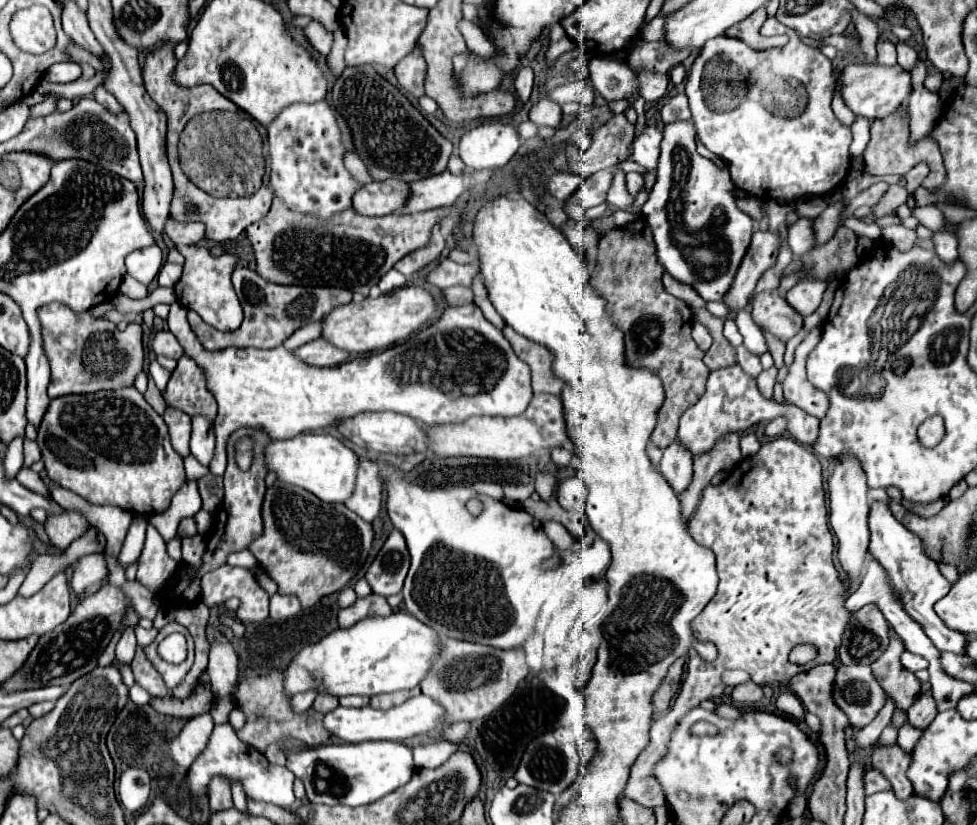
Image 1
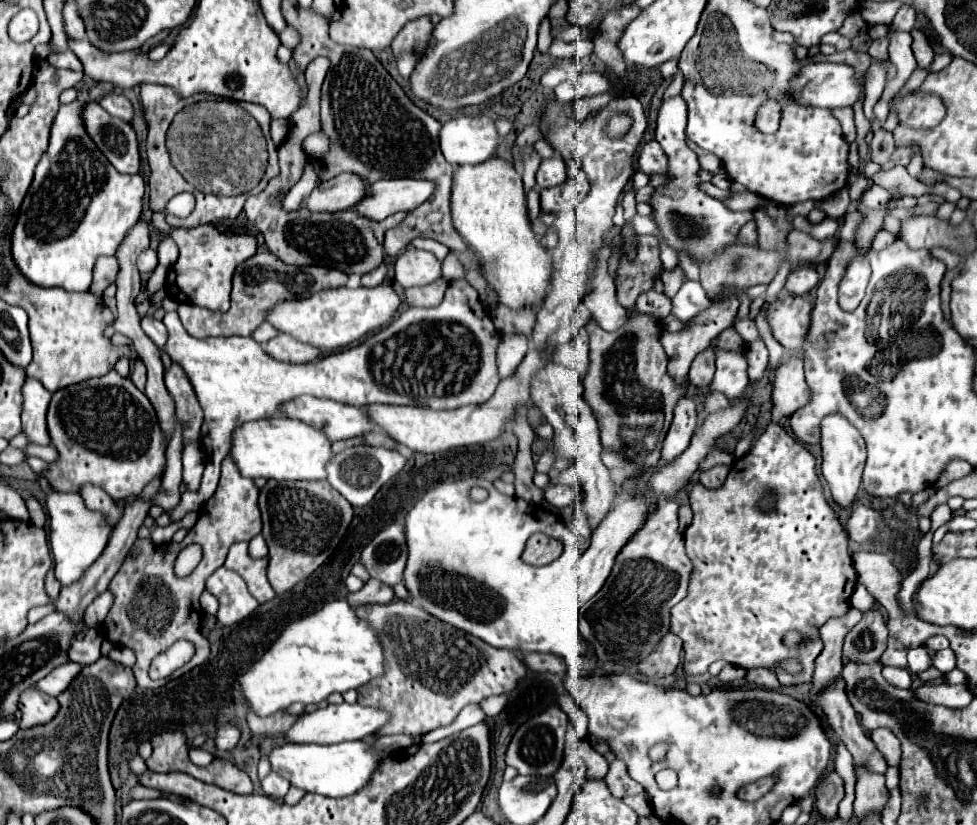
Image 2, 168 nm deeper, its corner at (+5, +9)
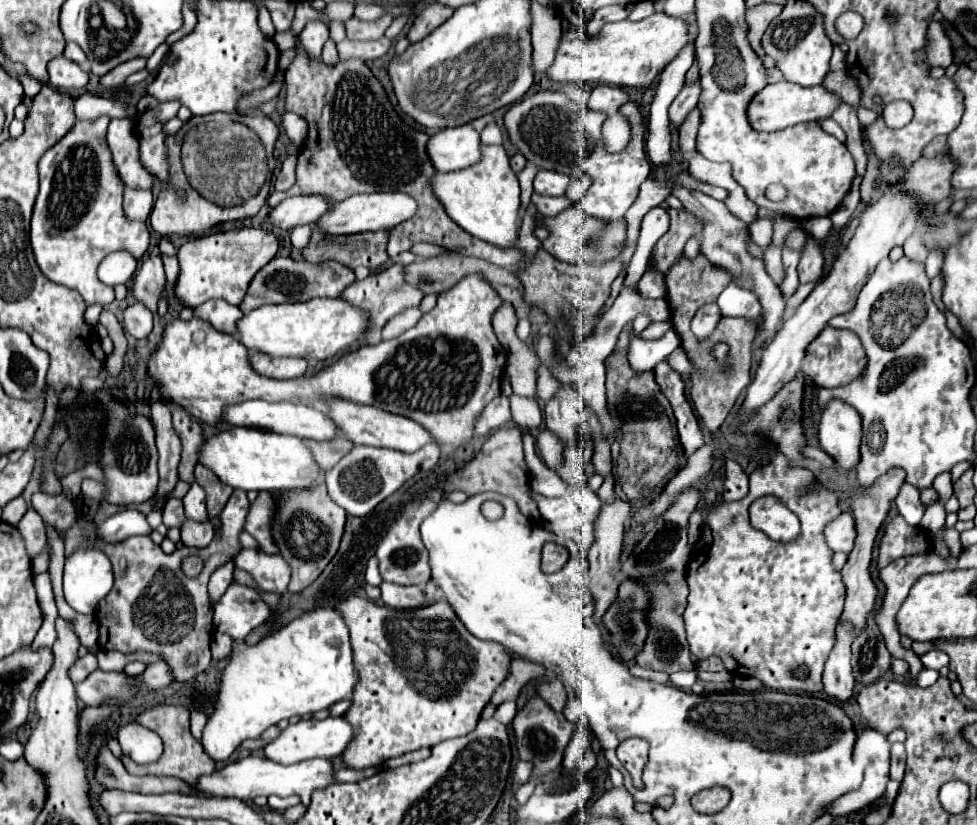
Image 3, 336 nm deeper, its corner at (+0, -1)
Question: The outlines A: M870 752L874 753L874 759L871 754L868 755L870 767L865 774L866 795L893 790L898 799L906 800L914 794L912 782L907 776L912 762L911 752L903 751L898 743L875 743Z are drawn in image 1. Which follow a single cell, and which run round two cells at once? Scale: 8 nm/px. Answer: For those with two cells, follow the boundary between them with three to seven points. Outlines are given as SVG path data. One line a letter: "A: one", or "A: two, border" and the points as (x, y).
A: two, border (870, 767), (877, 768), (889, 780), (893, 789)

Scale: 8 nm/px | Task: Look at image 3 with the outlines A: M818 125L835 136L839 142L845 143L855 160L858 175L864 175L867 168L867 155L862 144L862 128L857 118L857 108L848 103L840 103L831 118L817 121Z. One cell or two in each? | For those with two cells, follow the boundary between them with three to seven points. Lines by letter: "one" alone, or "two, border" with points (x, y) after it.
A: two, border (831, 118), (845, 134), (846, 143)

